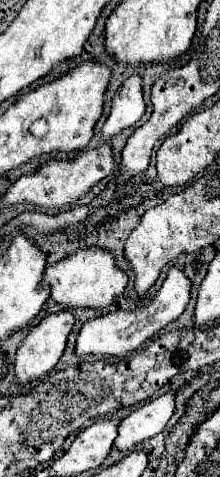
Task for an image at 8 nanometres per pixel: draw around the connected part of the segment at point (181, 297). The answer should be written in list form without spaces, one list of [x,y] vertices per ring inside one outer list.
[[[176,266],[170,268],[160,290],[146,306],[134,308],[134,310],[114,310],[114,312],[100,316],[100,318],[88,320],[78,334],[76,354],[124,356],[124,354],[140,348],[148,338],[158,334],[164,326],[168,326],[172,320],[176,320],[184,312],[184,308],[190,302],[190,286],[192,286],[192,280],[184,274],[182,268],[176,268]]]

